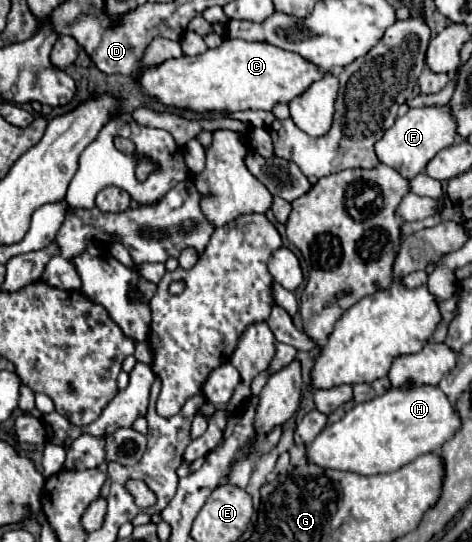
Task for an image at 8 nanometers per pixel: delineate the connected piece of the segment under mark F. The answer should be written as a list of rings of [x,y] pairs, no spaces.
[[[447,106],[439,108],[409,108],[409,112],[395,120],[391,128],[385,130],[383,138],[375,144],[375,154],[381,164],[395,168],[403,178],[415,178],[425,170],[427,162],[441,150],[455,142],[455,118]]]

